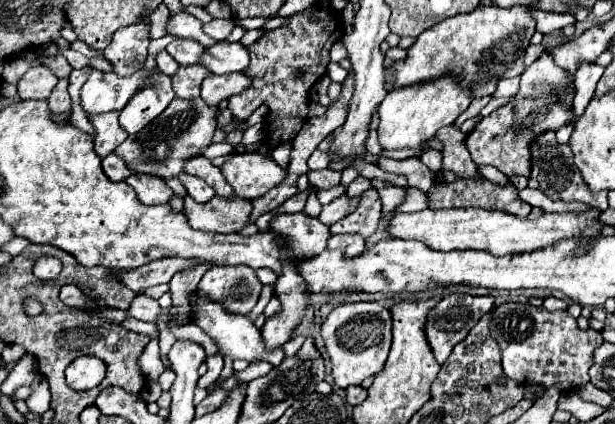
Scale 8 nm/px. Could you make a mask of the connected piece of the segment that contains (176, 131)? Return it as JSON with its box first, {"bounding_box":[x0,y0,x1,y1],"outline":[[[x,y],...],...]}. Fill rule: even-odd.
{"bounding_box":[113,98,215,180],"outline":[[[173,98],[171,104],[147,128],[143,128],[143,132],[129,136],[113,154],[121,156],[133,174],[149,174],[167,180],[179,176],[189,158],[203,154],[203,150],[213,142],[215,130],[215,108],[203,104],[201,98]]]}

